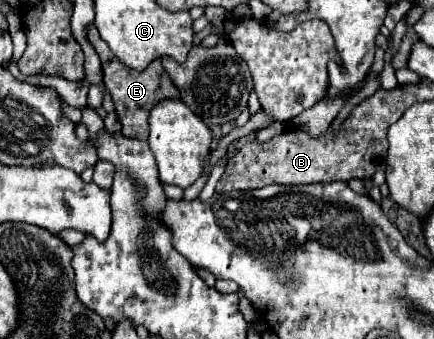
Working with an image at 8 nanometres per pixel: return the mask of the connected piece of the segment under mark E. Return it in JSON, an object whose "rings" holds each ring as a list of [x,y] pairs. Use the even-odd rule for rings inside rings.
{"rings":[[[114,59],[106,63],[102,71],[104,71],[104,85],[108,93],[112,95],[116,115],[122,123],[124,137],[140,137],[142,141],[146,141],[148,139],[148,115],[154,109],[154,105],[164,99],[180,99],[176,85],[172,83],[170,75],[164,71],[160,61],[154,61],[146,71],[134,71]]]}

